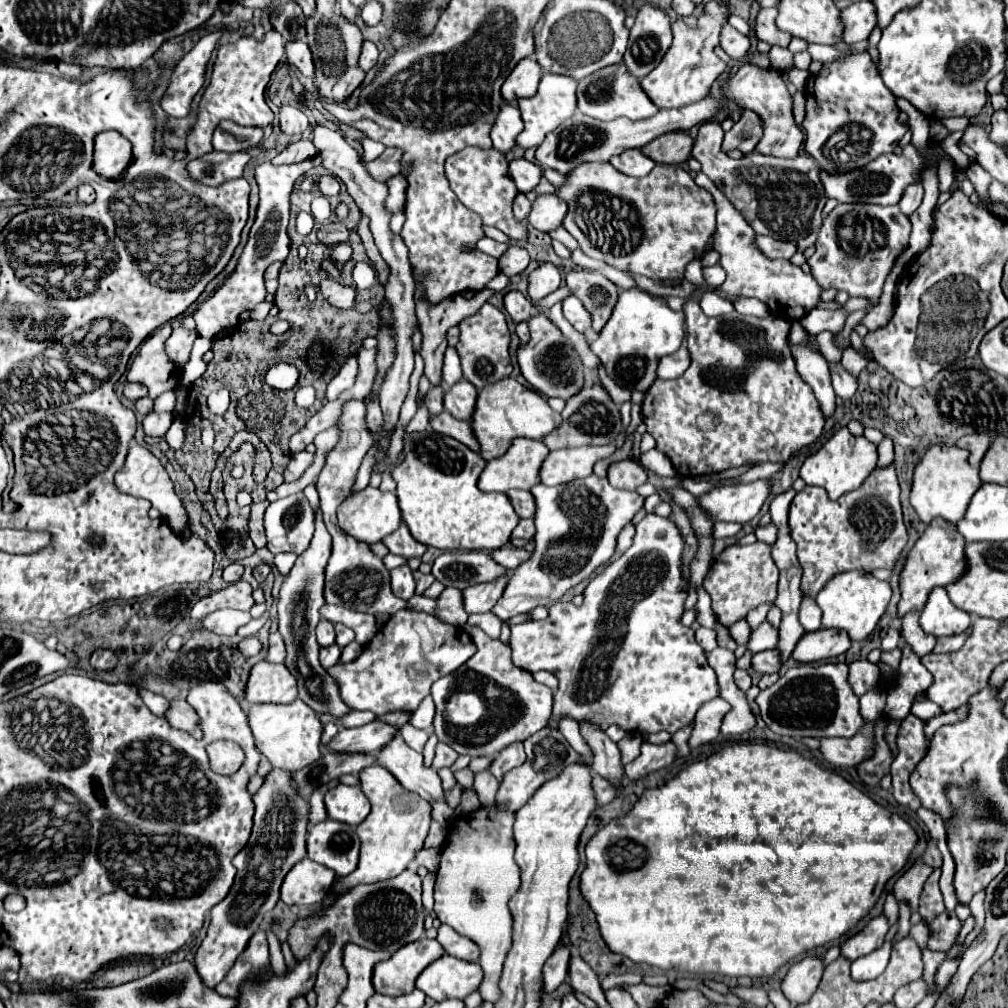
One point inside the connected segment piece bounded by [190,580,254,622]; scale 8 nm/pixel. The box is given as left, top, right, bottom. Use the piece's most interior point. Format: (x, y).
(238, 595)

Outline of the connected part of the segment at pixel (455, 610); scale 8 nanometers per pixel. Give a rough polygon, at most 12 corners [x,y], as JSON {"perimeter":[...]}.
{"perimeter":[[446,588],[438,596],[436,616],[452,626],[468,618],[462,590]]}

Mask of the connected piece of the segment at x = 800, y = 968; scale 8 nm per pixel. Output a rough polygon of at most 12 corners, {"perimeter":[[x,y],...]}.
{"perimeter":[[804,958],[788,970],[782,994],[806,1004],[822,974],[822,958]]}

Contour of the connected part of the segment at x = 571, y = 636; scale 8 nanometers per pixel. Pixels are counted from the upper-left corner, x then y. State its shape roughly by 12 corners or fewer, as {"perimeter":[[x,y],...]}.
{"perimeter":[[646,498],[634,544],[512,662],[562,718],[678,732],[718,696],[680,624],[682,538]]}

